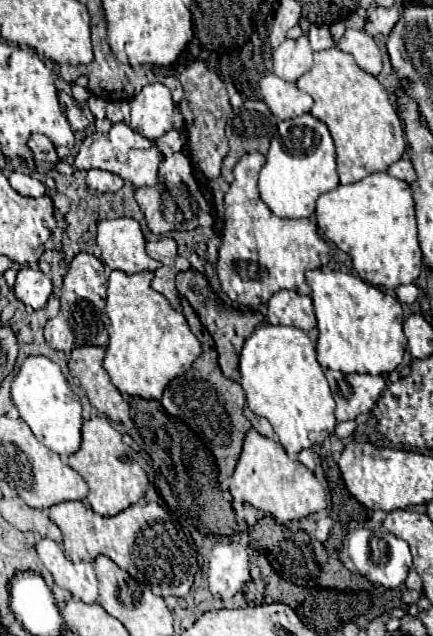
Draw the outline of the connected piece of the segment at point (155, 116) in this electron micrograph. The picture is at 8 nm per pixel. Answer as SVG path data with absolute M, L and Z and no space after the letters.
M150 83L127 101L130 106L130 127L154 141L172 129L174 103L170 89L162 83Z

